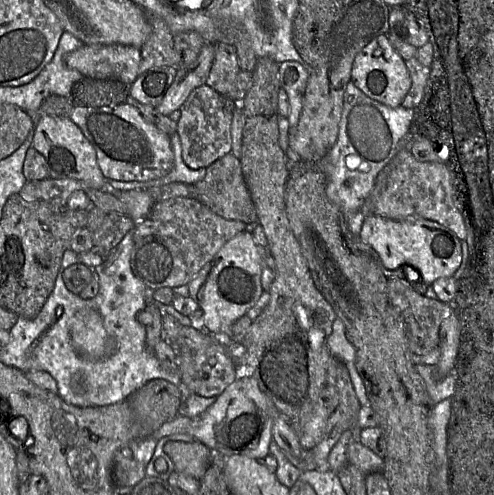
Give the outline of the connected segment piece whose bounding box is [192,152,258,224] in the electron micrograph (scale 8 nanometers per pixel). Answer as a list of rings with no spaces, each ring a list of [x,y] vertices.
[[[231,152],[208,166],[205,177],[192,185],[196,189],[196,199],[215,214],[245,224],[258,222],[256,208],[242,173],[241,162]]]

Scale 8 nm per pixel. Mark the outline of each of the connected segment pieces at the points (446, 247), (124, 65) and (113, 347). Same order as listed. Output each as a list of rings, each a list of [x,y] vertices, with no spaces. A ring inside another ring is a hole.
[[[368,215],[360,231],[360,241],[372,249],[387,270],[410,267],[420,274],[423,283],[451,278],[461,265],[462,243],[455,234],[437,222],[417,216],[391,220]]]
[[[83,44],[65,56],[68,67],[96,79],[115,79],[132,84],[139,76],[141,51],[123,44]]]
[[[92,308],[76,313],[71,338],[75,351],[89,360],[105,360],[119,348],[118,340],[106,330],[100,312]]]

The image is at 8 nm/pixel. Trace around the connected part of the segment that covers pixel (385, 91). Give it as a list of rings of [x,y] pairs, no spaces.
[[[387,34],[380,35],[355,57],[351,81],[370,99],[389,107],[400,107],[411,88],[411,77],[403,58],[398,54]]]

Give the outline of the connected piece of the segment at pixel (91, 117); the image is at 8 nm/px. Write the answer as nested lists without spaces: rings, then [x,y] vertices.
[[[130,101],[109,107],[74,105],[69,118],[93,145],[99,167],[108,180],[146,182],[164,177],[173,168],[170,136],[145,120]]]

